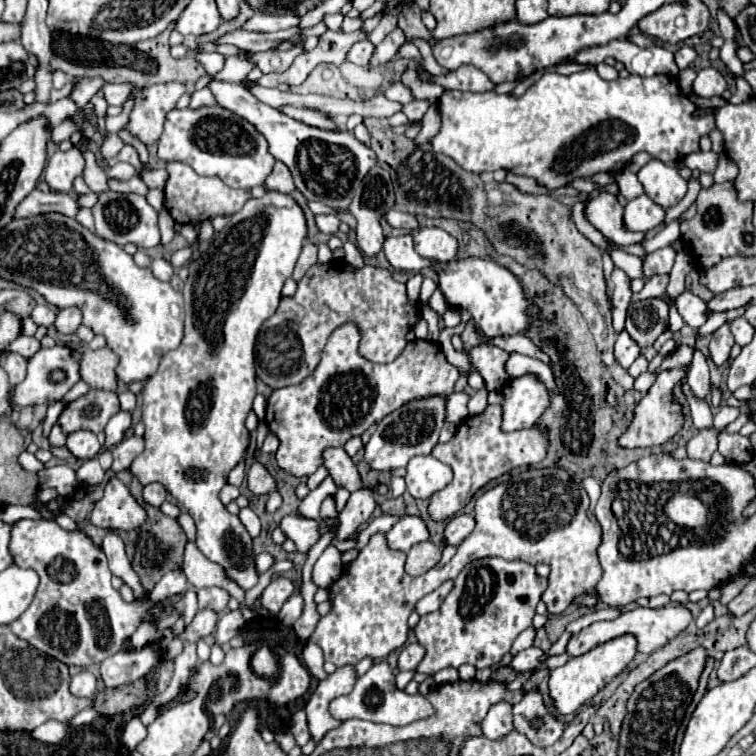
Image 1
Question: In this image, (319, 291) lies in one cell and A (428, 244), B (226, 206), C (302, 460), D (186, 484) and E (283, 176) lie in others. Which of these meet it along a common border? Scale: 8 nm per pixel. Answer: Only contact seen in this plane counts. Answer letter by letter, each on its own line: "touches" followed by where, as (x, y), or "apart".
A: apart
B: apart
C: touches (358, 351)
D: touches (257, 335)
E: apart

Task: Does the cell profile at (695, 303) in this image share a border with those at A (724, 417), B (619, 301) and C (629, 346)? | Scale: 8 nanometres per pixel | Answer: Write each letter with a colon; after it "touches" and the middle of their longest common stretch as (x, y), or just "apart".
A: apart
B: apart
C: apart

